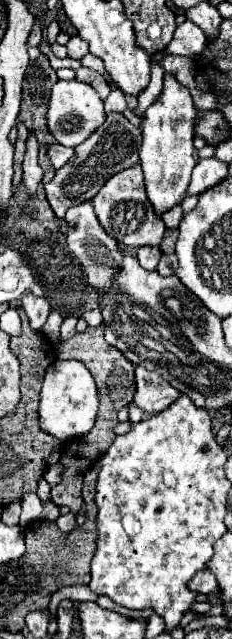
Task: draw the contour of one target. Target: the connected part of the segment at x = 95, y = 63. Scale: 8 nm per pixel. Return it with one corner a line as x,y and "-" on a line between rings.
89,52
81,59
81,62
84,67
94,69
98,73
102,74
102,76
104,76
110,84
111,89
116,89
116,87
112,84
111,78
106,72
106,69
104,68
104,63
102,62
102,60
100,60
100,58
94,56

